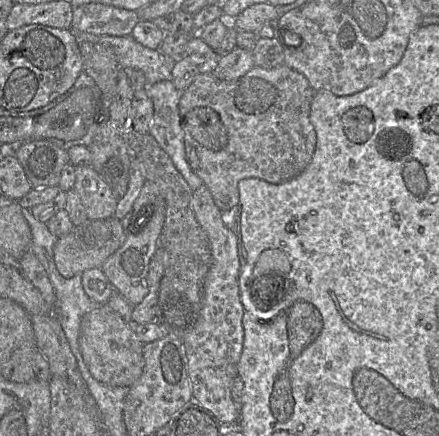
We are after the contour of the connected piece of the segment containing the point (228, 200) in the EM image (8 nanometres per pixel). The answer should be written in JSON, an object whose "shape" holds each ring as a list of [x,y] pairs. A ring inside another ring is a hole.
{"shape":[[[286,64],[275,68],[253,67],[235,81],[220,80],[207,67],[183,92],[179,116],[184,131],[186,157],[193,172],[200,177],[221,211],[239,204],[238,183],[245,178],[259,178],[282,184],[302,173],[311,162],[317,136],[310,121],[311,103],[316,90],[300,72]]]}

